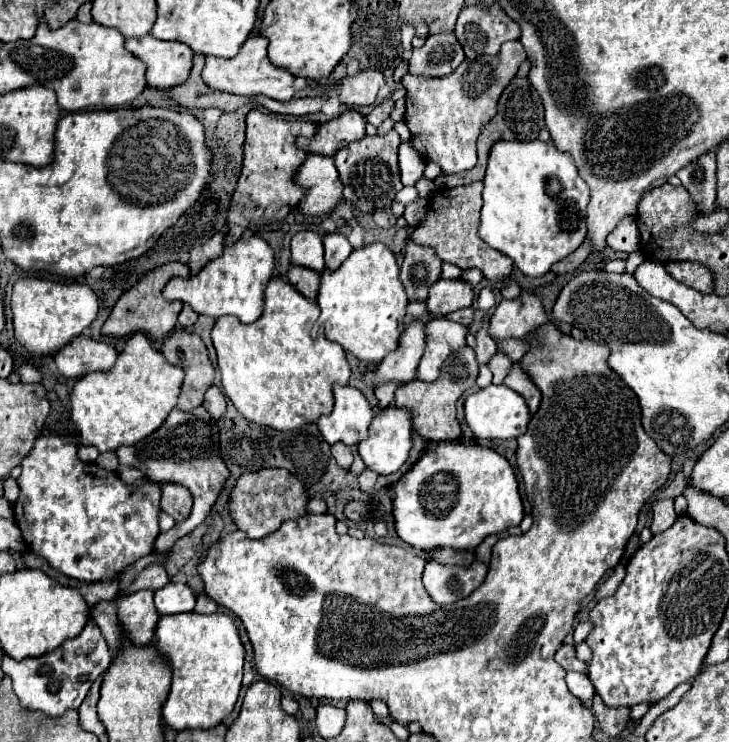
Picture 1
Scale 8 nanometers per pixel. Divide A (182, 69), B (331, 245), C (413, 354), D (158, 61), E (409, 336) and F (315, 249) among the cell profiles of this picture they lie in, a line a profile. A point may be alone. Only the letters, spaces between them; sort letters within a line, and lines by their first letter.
A D
B
C E
F

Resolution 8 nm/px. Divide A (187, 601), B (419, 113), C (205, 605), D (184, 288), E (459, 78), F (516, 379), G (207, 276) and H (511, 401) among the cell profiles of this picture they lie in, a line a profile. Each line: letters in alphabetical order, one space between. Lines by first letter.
A
B E
C
D G
F
H

